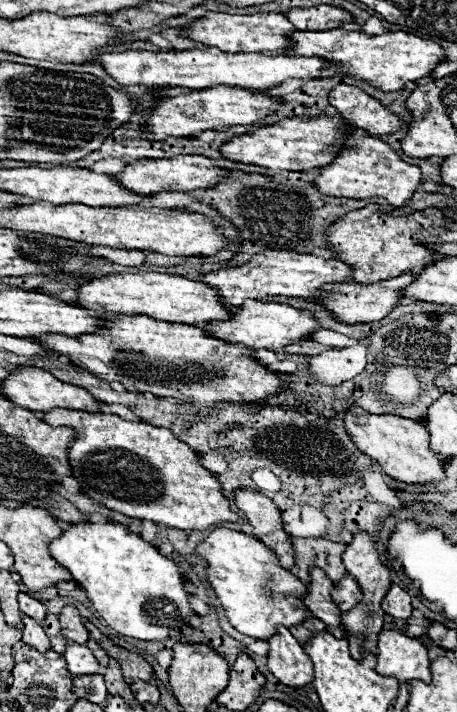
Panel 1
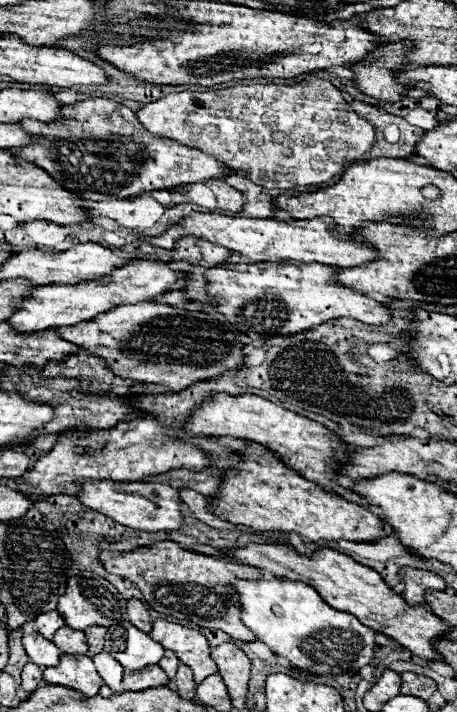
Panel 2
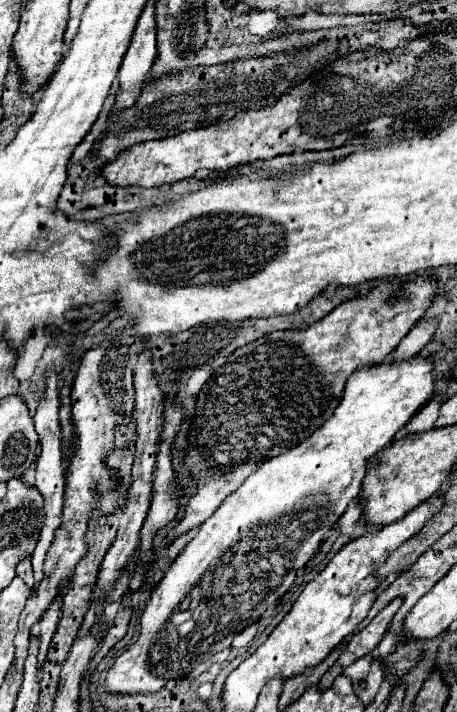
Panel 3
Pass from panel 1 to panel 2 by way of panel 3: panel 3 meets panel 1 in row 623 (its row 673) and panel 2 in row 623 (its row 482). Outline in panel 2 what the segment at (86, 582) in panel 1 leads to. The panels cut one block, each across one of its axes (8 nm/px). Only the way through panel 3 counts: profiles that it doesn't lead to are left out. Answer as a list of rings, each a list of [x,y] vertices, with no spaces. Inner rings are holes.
[[[232,580],[238,592],[242,622],[256,640],[268,644],[276,656],[312,674],[350,674],[370,664],[376,642],[374,630],[360,624],[356,616],[330,608],[318,592],[292,580]]]

